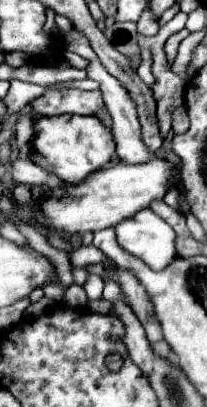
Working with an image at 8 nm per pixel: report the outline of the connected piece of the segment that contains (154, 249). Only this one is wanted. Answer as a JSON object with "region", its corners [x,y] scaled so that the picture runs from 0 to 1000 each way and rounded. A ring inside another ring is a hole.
{"region":[[[686,514],[638,533],[609,533],[560,563],[570,602],[686,636],[725,661],[773,666],[812,641],[850,636],[841,568],[725,514]]]}

